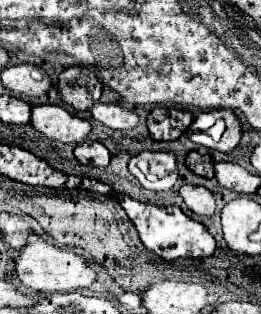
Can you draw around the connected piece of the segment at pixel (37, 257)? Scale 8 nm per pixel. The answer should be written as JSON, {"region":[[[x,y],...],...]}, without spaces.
{"region":[[[32,236],[30,242],[20,250],[20,256],[16,260],[16,274],[26,288],[32,288],[36,292],[46,292],[46,294],[84,290],[90,288],[98,278],[82,254],[52,246],[40,236]]]}

